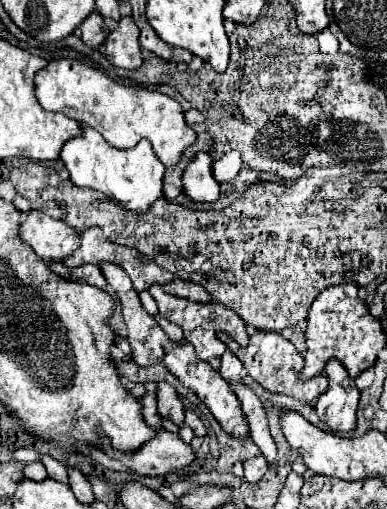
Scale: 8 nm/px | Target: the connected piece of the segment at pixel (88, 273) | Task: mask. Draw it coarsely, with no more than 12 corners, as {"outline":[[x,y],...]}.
{"outline":[[48,262],[52,272],[68,280],[82,280],[98,288],[106,286],[98,266],[86,264],[66,268]]}

